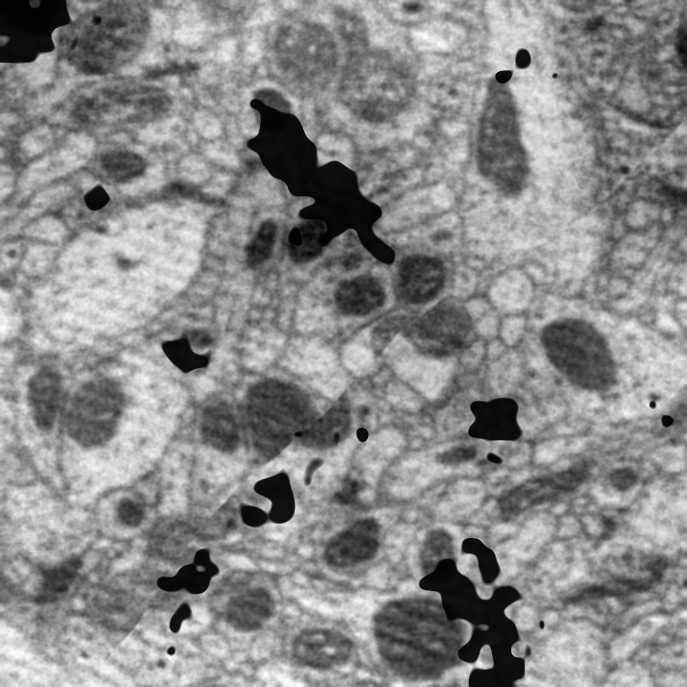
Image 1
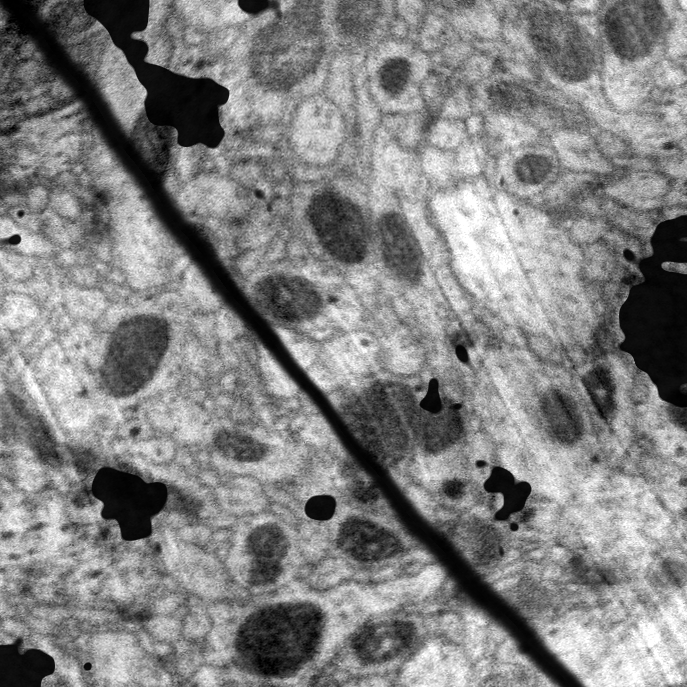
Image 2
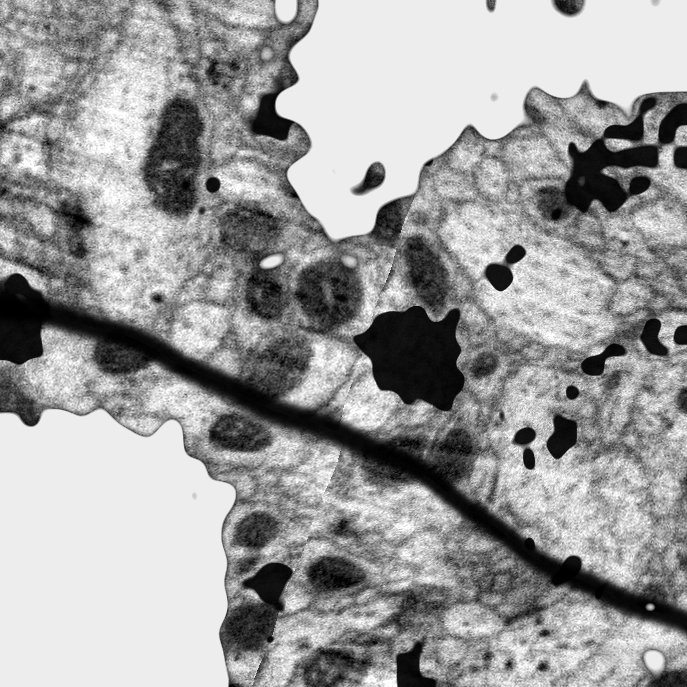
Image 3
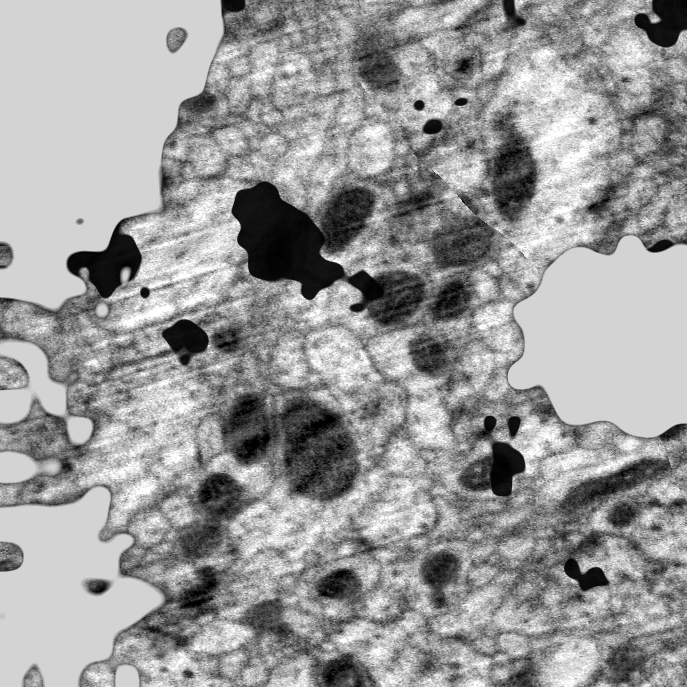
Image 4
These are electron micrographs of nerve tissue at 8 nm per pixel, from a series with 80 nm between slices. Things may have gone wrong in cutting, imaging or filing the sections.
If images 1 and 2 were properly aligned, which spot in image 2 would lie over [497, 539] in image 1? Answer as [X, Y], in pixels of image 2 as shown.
[205, 543]

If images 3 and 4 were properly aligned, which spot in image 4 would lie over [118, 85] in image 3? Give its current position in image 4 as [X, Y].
[558, 80]

